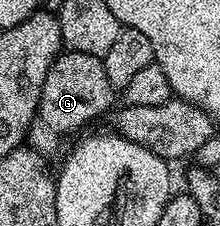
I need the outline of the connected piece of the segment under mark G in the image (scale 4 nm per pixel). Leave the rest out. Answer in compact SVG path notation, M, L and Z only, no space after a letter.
M66 50L48 70L48 78L44 78L37 119L43 120L54 132L74 132L106 111L109 113L115 107L114 96L116 89L108 82L108 70L104 70L101 56Z

